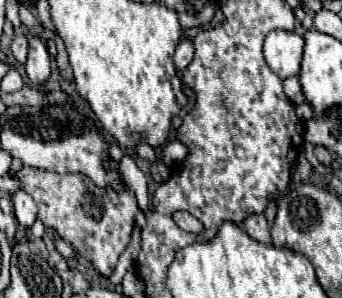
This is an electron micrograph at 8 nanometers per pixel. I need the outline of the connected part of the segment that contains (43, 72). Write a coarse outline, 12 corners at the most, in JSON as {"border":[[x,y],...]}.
{"border":[[30,38],[26,74],[32,86],[50,80],[46,42]]}

